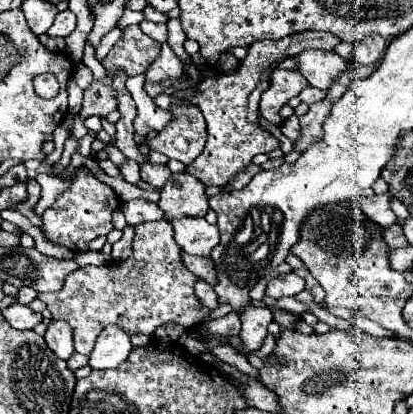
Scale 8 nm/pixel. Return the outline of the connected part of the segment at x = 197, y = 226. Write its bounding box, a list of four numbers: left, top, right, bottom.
[169,217,219,255]

